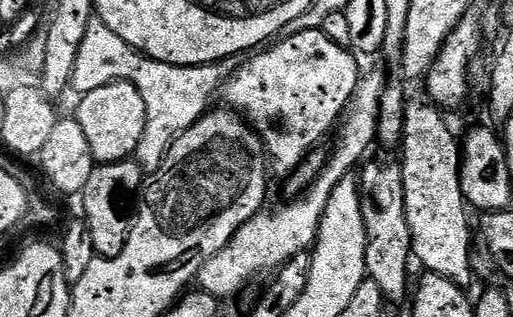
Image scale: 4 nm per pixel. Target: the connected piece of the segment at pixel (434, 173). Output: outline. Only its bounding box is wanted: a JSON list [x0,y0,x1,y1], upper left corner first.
[400,100,476,287]

